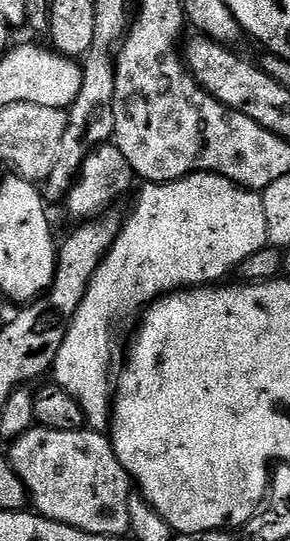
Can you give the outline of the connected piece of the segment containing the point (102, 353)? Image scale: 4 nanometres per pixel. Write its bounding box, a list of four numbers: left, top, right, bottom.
[52,173,268,434]

